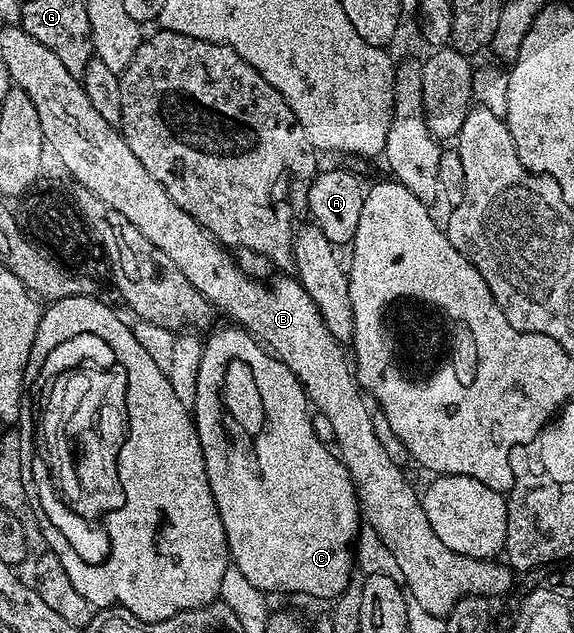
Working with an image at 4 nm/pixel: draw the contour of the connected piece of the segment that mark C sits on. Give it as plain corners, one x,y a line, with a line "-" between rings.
228,324
225,330
215,330
207,335
209,338
203,339
202,364
198,364
198,396
190,409
196,419
198,440
202,444
202,456
206,460
206,476
210,480
210,492
214,492
214,504
218,504
218,516
222,516
222,528
226,532
231,565
236,566
238,572
242,572
242,576
246,576
246,580
250,580
250,584
254,584
254,588
258,588
265,595
309,594
312,598
335,600
354,577
354,551
362,525
360,502
356,498
356,489
350,472
314,432
313,411
294,372
290,372
290,368
286,368
286,364
282,364
275,354
254,344
247,330
232,324

